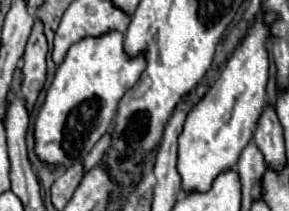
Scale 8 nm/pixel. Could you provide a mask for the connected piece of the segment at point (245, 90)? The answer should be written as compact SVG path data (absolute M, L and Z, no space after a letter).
M255 22L243 44L233 52L233 56L227 60L227 64L221 68L219 78L207 92L207 98L203 102L197 102L193 110L187 114L183 132L179 136L179 154L177 154L177 172L181 176L181 188L185 194L191 192L207 192L213 184L213 180L225 172L231 170L237 162L241 150L249 144L253 138L253 130L257 126L257 118L263 112L265 104L265 84L267 84L267 72L269 72L269 34L267 26L263 22Z

